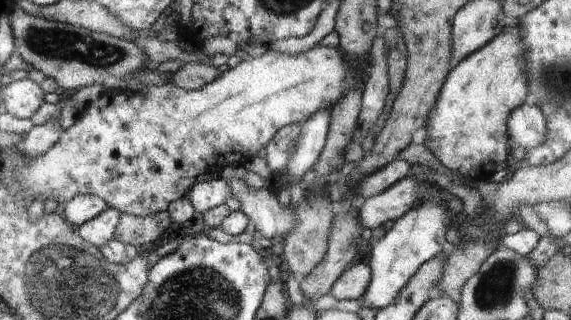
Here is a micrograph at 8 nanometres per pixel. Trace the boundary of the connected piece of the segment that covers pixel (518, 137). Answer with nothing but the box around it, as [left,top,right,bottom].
[507,102,546,149]

